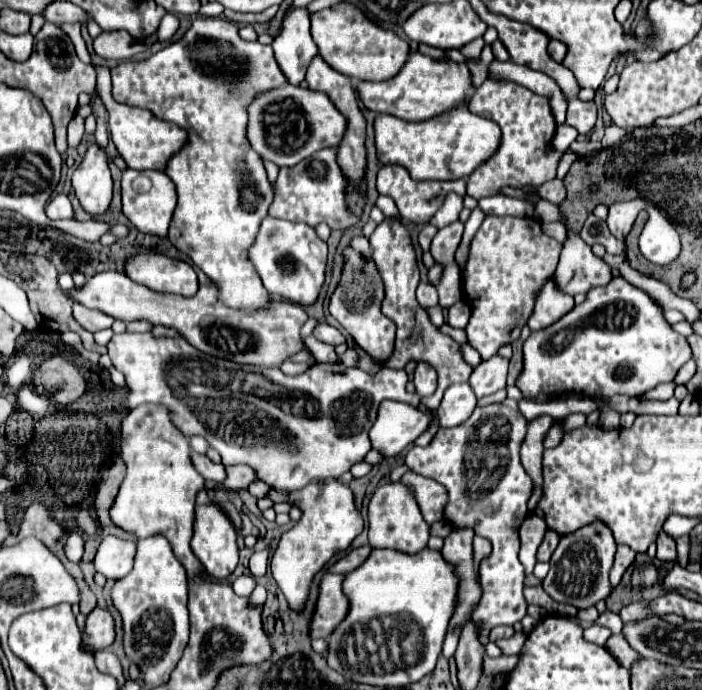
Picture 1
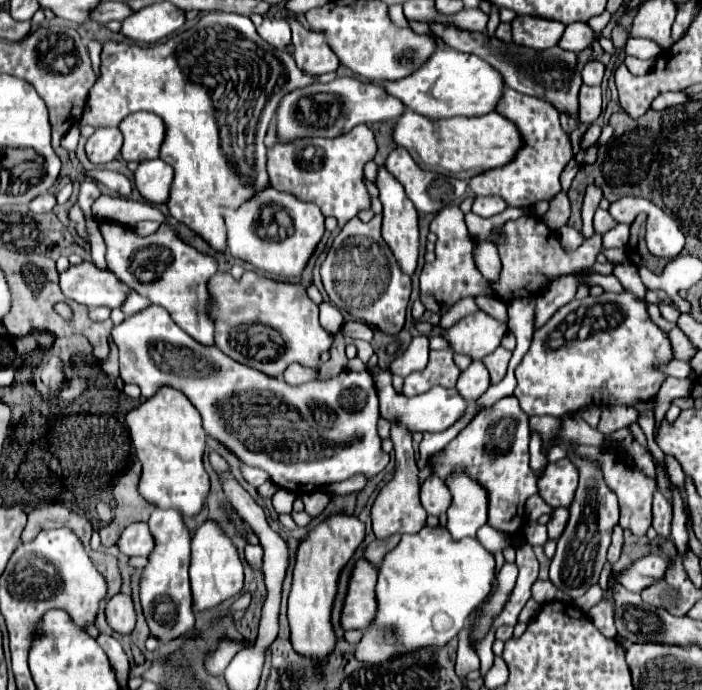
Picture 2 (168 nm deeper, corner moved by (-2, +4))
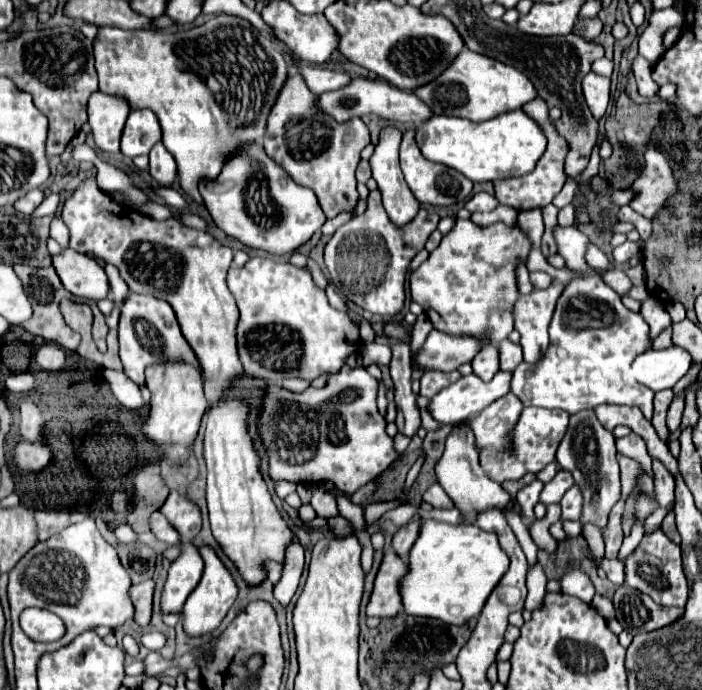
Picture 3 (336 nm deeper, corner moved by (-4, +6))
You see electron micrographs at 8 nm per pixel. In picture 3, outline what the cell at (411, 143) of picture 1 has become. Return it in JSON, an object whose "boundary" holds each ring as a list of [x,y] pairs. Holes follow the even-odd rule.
{"boundary":[[[524,111],[504,113],[484,123],[472,123],[460,117],[434,115],[418,127],[416,141],[426,159],[448,165],[466,175],[474,183],[526,175],[536,167],[548,143],[542,127]]]}

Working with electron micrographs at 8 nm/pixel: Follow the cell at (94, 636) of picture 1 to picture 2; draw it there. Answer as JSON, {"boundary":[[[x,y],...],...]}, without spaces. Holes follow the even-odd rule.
{"boundary":[[[114,595],[106,603],[106,621],[112,627],[112,631],[120,635],[128,635],[134,625],[136,625],[136,615],[134,615],[134,605],[130,595]]]}

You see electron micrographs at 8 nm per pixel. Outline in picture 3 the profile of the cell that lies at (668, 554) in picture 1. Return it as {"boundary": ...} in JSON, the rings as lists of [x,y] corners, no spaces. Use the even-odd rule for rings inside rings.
{"boundary":[[[654,459],[654,473],[656,473],[656,479],[654,479],[654,485],[656,485],[656,499],[662,507],[670,505],[674,501],[674,479],[672,479],[672,473],[658,461]]]}

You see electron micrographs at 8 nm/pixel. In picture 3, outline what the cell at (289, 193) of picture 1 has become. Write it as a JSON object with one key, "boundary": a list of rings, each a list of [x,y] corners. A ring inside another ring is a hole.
{"boundary":[[[300,73],[288,75],[268,115],[264,147],[298,185],[310,187],[316,193],[326,217],[336,217],[342,211],[352,211],[358,201],[354,171],[360,151],[370,143],[370,133],[360,117],[348,119],[348,123],[336,123],[336,119],[312,111],[312,103],[316,103],[316,93],[308,89],[304,77]]]}

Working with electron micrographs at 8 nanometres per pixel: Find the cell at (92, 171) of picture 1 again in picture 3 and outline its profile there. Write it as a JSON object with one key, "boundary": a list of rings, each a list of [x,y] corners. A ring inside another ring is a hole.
{"boundary":[[[94,91],[88,101],[88,123],[94,133],[94,141],[102,151],[118,153],[120,135],[130,113],[128,101],[118,95]]]}

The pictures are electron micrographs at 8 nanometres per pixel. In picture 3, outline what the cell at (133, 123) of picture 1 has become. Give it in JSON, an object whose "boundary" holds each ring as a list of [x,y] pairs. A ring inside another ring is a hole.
{"boundary":[[[150,109],[130,111],[126,127],[122,131],[120,151],[126,157],[148,155],[150,149],[160,141],[160,137],[162,137],[160,123]]]}

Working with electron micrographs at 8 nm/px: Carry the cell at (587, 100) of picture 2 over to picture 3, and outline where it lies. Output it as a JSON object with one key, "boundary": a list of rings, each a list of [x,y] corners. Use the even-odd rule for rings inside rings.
{"boundary":[[[590,71],[582,79],[582,89],[584,89],[584,97],[594,119],[600,119],[606,113],[608,99],[610,99],[610,79],[600,77],[594,71]]]}

